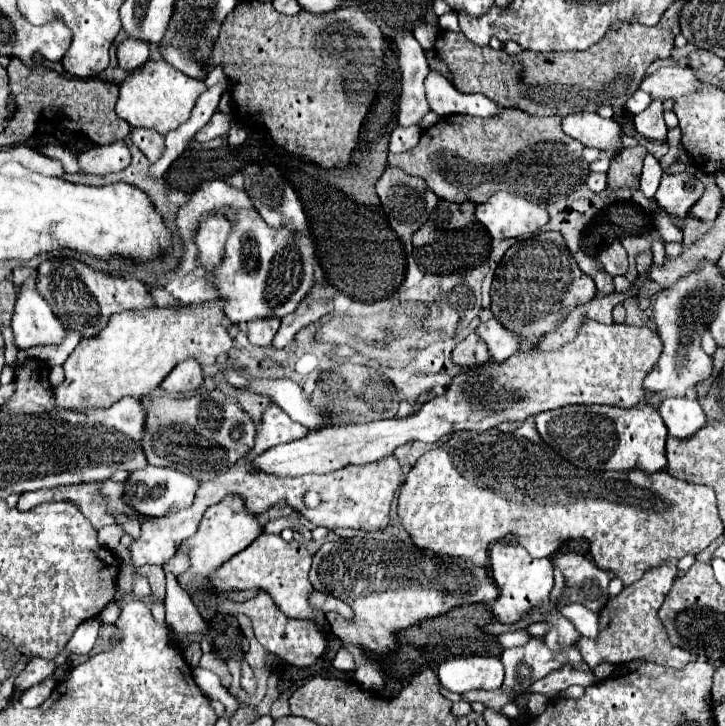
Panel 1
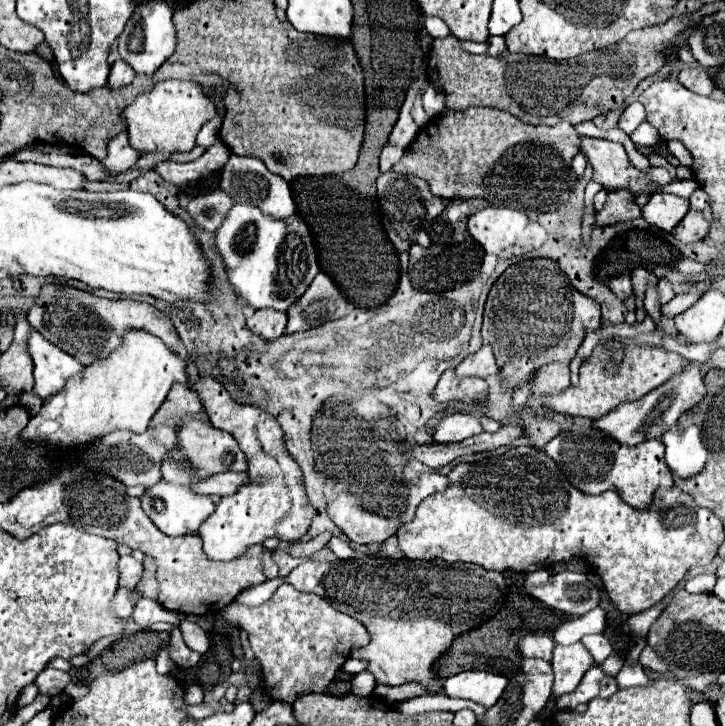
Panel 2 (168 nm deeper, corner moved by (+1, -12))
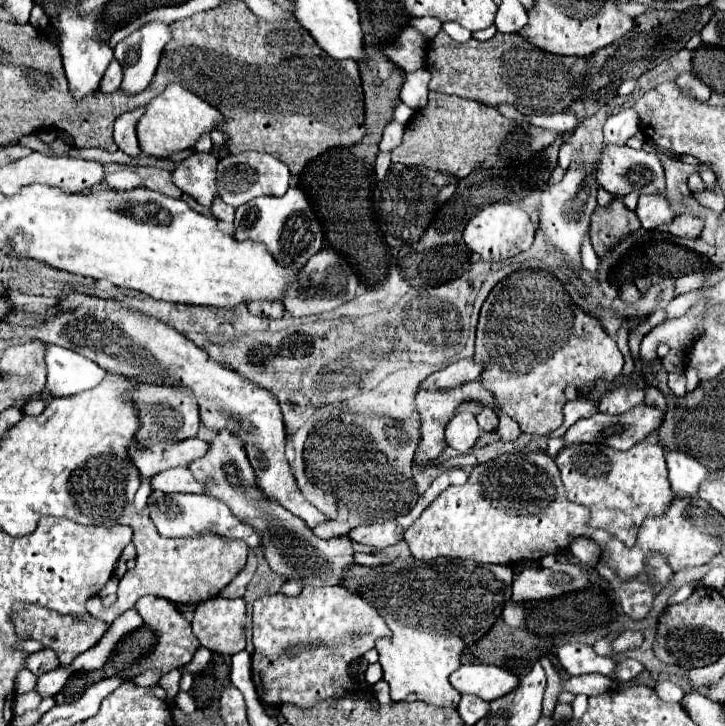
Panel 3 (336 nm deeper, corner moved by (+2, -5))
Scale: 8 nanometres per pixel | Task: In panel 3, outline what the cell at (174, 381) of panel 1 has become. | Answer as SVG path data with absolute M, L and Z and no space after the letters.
M140 385L136 393L132 393L138 409L140 409L140 423L142 427L136 433L136 439L146 441L180 441L188 437L196 437L200 417L196 397L188 387L174 387L174 385Z

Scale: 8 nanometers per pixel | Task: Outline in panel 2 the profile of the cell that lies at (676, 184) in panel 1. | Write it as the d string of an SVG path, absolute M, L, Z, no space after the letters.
M657 192L649 198L649 202L643 206L641 214L651 224L665 232L671 232L683 216L689 212L689 200L675 196L675 194L663 194Z

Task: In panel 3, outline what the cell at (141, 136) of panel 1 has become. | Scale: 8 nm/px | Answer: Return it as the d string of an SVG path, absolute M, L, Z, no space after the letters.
M194 153L192 157L180 161L172 171L172 181L178 189L196 199L202 207L210 207L216 197L216 165L218 155L214 153Z

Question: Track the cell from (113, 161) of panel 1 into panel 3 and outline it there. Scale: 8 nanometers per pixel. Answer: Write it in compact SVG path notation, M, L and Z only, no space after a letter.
M138 107L134 111L126 111L114 123L114 141L116 141L118 149L124 151L130 157L140 155L140 147L138 147L138 141L136 141L134 127L136 127L136 121L142 113L144 113L144 107Z

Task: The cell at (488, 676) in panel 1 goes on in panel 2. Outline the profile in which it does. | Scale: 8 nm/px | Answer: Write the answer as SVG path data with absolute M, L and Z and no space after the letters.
M469 670L469 672L449 676L445 680L443 692L447 696L471 700L471 702L477 702L485 708L491 708L499 700L499 696L503 694L507 684L509 684L509 680L501 674Z

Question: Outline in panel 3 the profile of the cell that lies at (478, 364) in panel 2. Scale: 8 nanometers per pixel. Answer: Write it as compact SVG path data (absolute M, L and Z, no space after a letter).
M460 359L452 365L448 365L446 369L432 373L420 385L420 389L452 389L452 387L458 387L462 383L480 379L482 371L484 371L484 363L478 363L474 359Z

